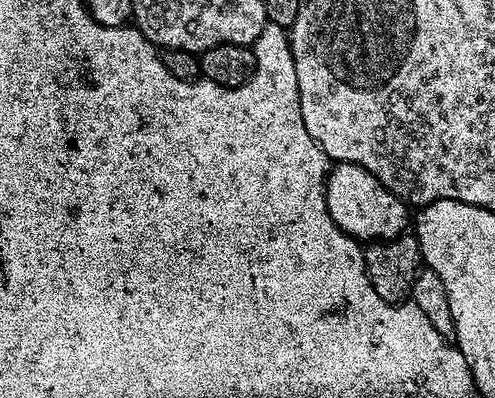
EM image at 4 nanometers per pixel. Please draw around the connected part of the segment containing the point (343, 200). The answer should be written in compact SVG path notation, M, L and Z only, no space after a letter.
M337 163L328 173L324 197L330 210L330 218L334 218L337 226L353 240L393 240L395 236L405 235L409 231L409 205L399 200L389 188L382 186L382 182L378 182L378 178L374 178L374 174L370 174L370 170L362 166Z

